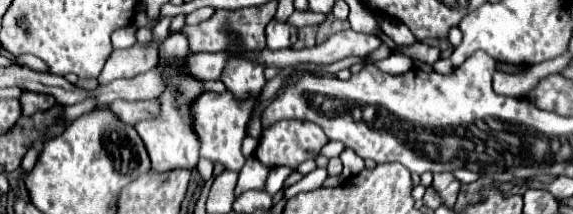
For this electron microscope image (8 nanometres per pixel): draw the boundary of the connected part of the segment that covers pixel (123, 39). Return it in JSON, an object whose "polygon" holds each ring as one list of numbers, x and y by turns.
{"polygon":[[129,23,129,25,125,25,123,29,117,29,117,31,111,35,113,47,115,47,115,49,127,49,127,47,133,47,133,45,137,43,135,31,137,31,137,25,135,25,135,23]]}

